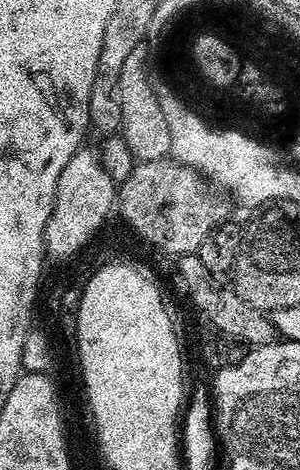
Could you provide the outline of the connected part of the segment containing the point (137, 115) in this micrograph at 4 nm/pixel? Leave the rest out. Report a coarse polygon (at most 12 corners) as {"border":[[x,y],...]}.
{"border":[[145,44],[118,76],[120,136],[135,162],[170,153]]}

